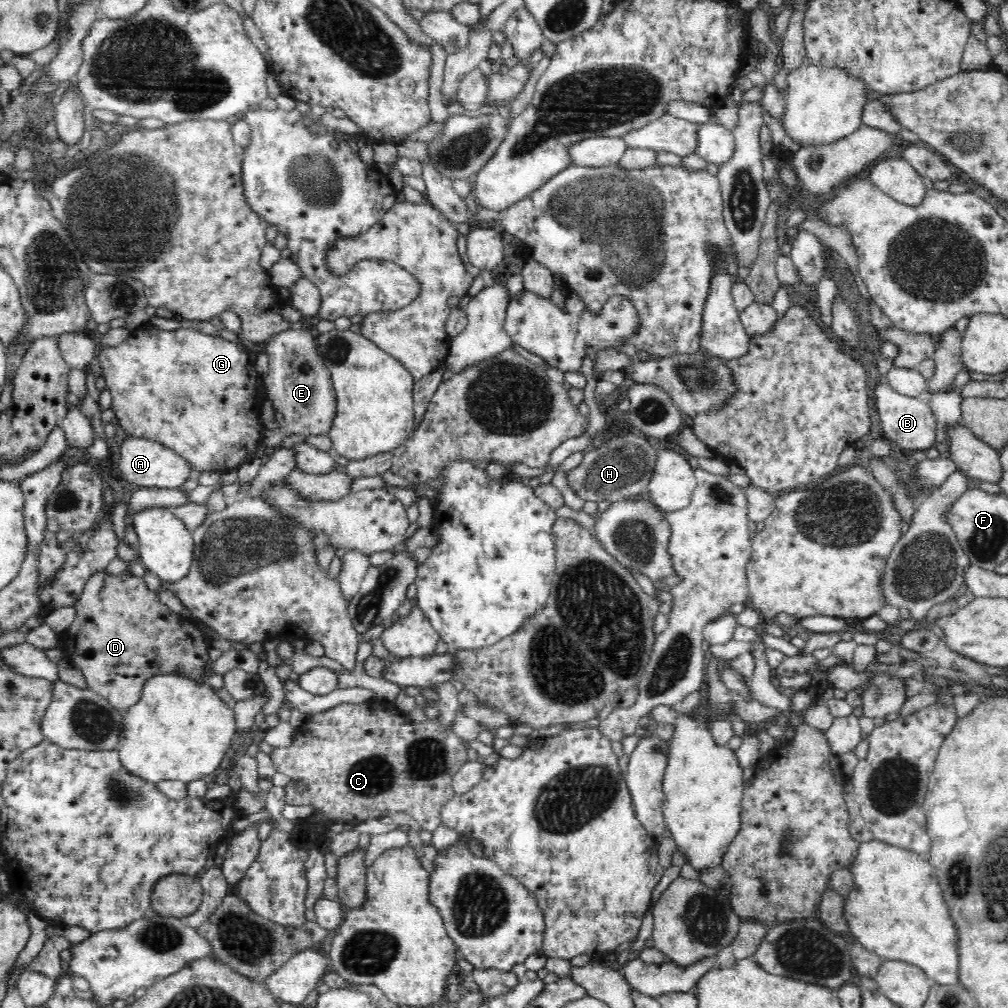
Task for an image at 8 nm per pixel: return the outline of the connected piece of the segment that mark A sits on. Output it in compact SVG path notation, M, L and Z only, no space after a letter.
M127 437L120 442L120 456L118 456L118 472L121 481L137 488L154 487L155 489L176 488L181 489L188 480L192 469L188 463L175 454L174 451L142 437Z

